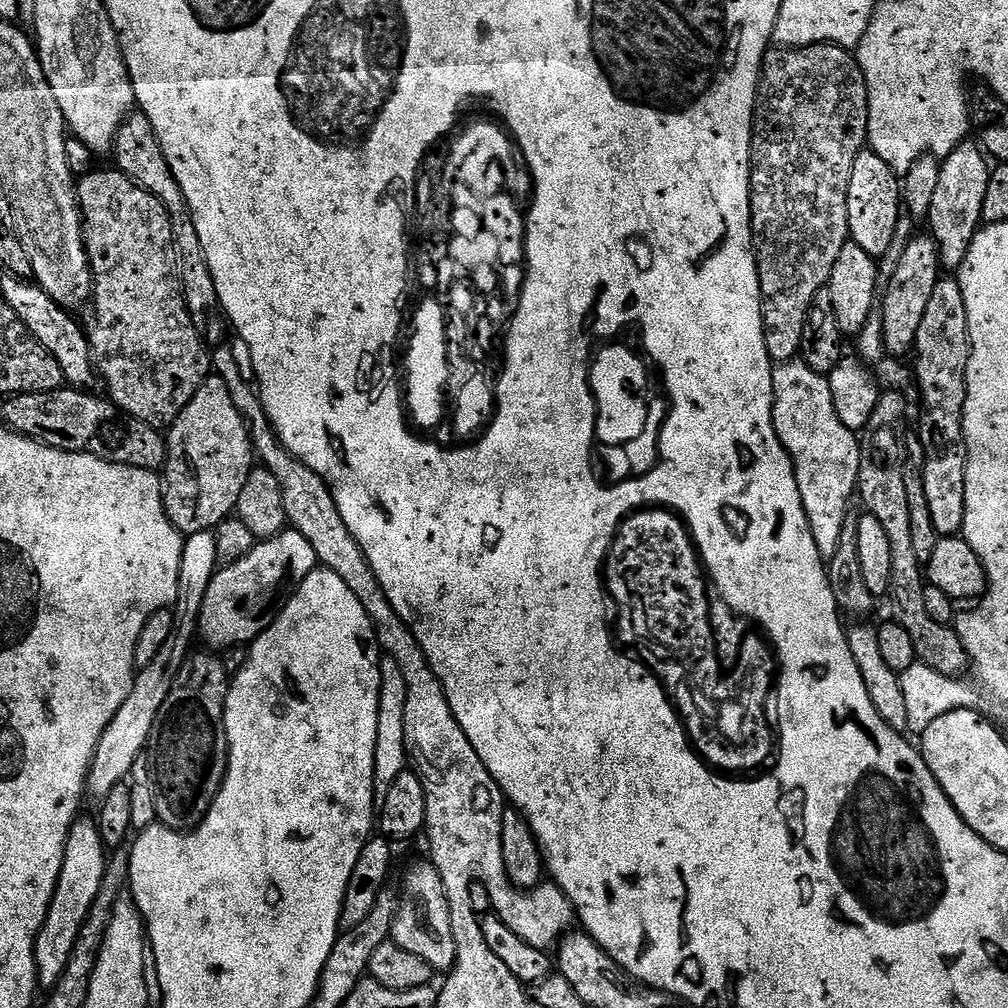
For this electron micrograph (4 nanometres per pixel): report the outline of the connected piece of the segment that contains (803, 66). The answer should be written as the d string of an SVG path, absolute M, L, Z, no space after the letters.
M815 44L805 48L782 48L779 46L769 47L764 55L764 64L760 68L760 89L756 91L756 116L752 119L752 249L756 252L756 269L760 279L760 298L764 305L764 337L766 338L766 350L770 358L776 364L784 364L787 360L795 360L800 355L800 343L802 342L802 330L808 317L808 311L812 309L814 298L822 289L828 287L828 279L834 270L834 258L842 251L842 246L849 243L848 235L848 191L850 190L850 170L854 170L854 158L858 158L860 152L865 151L868 143L868 91L866 90L866 78L860 69L859 60L846 48L840 48L836 44Z

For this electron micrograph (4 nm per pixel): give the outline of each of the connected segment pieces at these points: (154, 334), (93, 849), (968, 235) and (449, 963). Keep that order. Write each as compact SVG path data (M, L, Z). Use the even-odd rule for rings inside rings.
M93 170L87 176L79 177L76 184L76 199L80 201L80 218L84 221L84 245L88 251L88 261L92 267L92 299L91 307L96 307L96 313L92 316L92 328L88 332L88 344L92 347L92 358L96 365L99 379L104 380L108 387L107 395L113 404L117 404L124 412L129 412L134 418L146 422L150 426L163 429L171 426L178 418L178 414L188 405L190 398L202 386L202 382L210 374L210 352L204 349L204 340L192 321L190 305L184 298L184 289L180 283L180 273L176 270L176 249L172 238L172 219L168 216L166 206L154 198L142 185L134 183L129 176L125 176L119 170L112 172L99 172Z
M81 815L72 823L66 838L62 870L58 874L56 893L48 907L48 913L40 933L34 942L34 962L39 987L51 990L62 978L62 970L66 970L66 962L70 962L70 953L74 950L74 942L78 942L78 934L82 930L82 922L90 914L90 906L94 898L98 898L98 890L102 890L102 878L106 874L109 849L102 842L102 834L98 830L95 819L91 815Z
M957 143L956 149L943 157L926 227L932 241L938 246L940 267L945 273L952 274L959 270L970 250L972 239L984 219L982 202L986 198L989 182L990 160L978 143Z
M427 859L412 864L404 872L404 877L398 883L398 895L400 905L394 914L394 926L390 937L391 943L402 946L402 950L410 950L410 954L418 954L432 967L433 973L447 974L456 965L456 947L454 946L454 930L450 930L450 910L453 905L446 896L444 889L444 877L438 874L438 870Z

